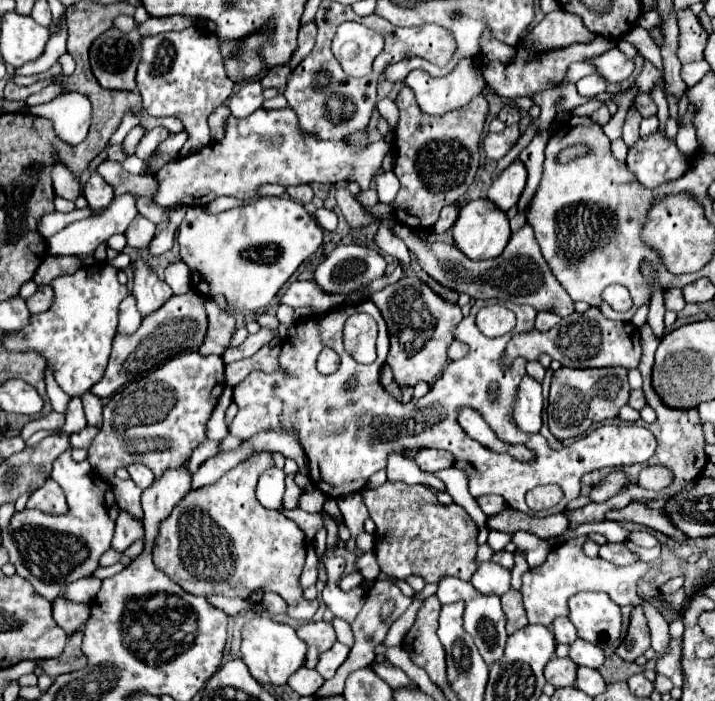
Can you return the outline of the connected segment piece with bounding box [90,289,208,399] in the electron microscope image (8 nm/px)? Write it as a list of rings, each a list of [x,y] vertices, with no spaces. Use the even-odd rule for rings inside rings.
[[[194,289],[184,295],[172,295],[156,315],[148,315],[148,319],[142,319],[140,329],[136,335],[116,335],[112,343],[112,355],[110,363],[106,367],[104,377],[90,389],[100,399],[112,397],[124,383],[134,381],[136,377],[152,371],[154,367],[160,367],[166,363],[172,355],[178,355],[188,349],[198,349],[206,335],[206,309],[204,309],[204,297],[196,293]]]

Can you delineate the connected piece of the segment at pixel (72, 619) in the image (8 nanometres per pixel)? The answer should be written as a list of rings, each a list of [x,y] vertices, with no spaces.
[[[62,595],[52,605],[54,605],[54,611],[52,611],[54,613],[54,619],[66,631],[66,635],[74,635],[90,619],[90,607],[88,605],[70,603]]]

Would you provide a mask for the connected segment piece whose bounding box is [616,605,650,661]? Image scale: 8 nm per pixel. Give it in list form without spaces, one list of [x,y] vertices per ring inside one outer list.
[[[636,605],[630,615],[628,635],[616,649],[616,655],[620,655],[624,661],[634,661],[636,657],[644,655],[646,649],[650,649],[650,629],[648,629],[644,609],[640,605]]]

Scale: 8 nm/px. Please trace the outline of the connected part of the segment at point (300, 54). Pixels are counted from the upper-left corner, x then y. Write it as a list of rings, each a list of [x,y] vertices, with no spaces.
[[[310,21],[310,23],[300,27],[300,33],[298,33],[298,51],[296,51],[296,57],[292,57],[292,63],[290,63],[292,69],[312,51],[314,39],[316,39],[316,29],[318,27],[316,27],[314,21]]]

